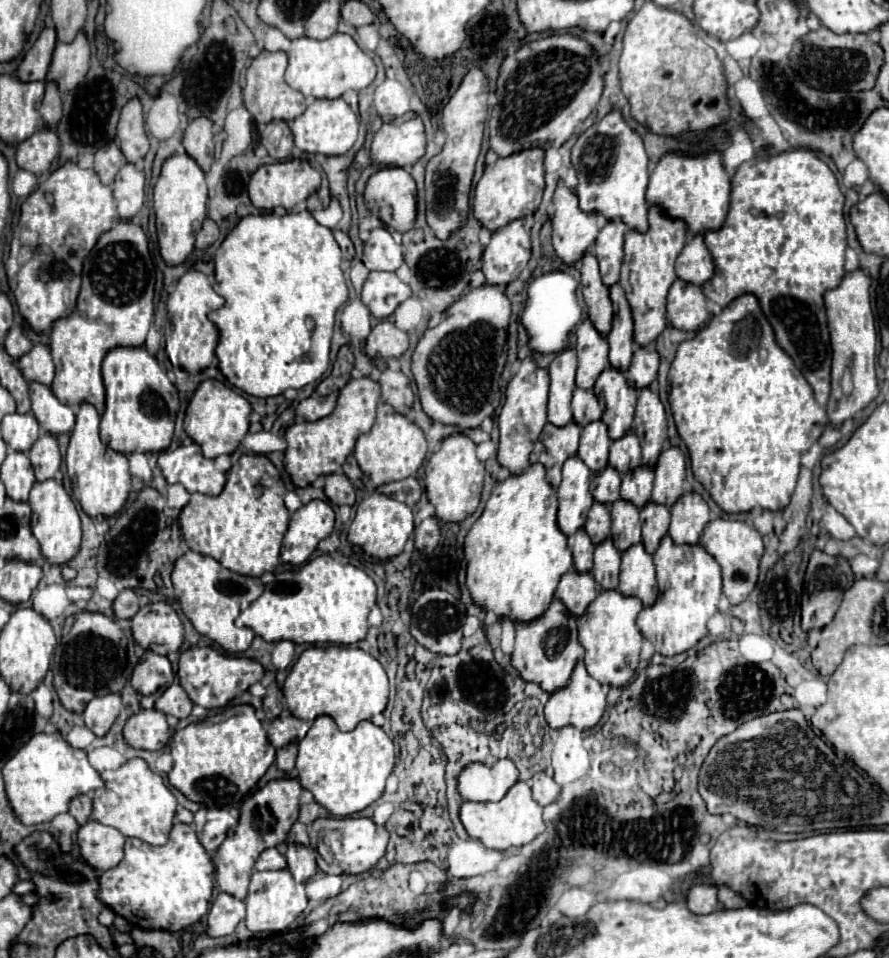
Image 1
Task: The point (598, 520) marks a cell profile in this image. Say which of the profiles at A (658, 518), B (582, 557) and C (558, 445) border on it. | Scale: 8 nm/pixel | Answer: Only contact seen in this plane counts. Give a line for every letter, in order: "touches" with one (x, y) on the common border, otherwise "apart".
A: apart
B: touches (589, 535)
C: apart

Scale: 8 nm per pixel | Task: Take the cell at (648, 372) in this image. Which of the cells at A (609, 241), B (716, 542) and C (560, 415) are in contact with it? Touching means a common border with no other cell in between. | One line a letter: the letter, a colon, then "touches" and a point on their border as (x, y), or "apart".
A: apart
B: apart
C: apart

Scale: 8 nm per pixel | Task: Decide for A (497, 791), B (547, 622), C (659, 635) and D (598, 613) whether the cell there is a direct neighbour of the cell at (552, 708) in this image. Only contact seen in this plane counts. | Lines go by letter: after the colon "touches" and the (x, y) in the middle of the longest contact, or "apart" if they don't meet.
A: apart
B: touches (569, 676)
C: apart
D: touches (590, 675)

